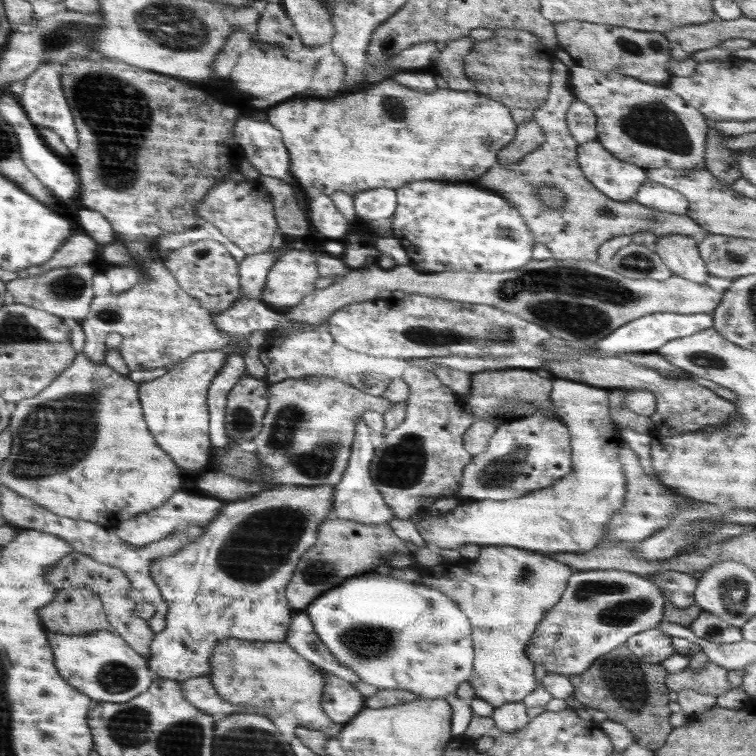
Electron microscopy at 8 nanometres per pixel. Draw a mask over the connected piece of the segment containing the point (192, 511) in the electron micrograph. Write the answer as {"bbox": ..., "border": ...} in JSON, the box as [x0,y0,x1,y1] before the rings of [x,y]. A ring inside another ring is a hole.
{"bbox":[112,488,225,546],"border":[[[180,488],[159,508],[138,514],[134,518],[122,521],[112,532],[122,538],[130,546],[148,546],[150,542],[158,542],[172,534],[172,530],[180,530],[184,526],[202,526],[205,527],[210,520],[217,516],[217,511],[225,502],[222,499],[210,497],[194,491],[193,489]]]}

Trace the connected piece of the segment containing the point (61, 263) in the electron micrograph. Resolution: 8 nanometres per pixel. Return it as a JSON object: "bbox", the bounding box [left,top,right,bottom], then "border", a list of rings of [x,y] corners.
{"bbox":[36,230,101,276],"border":[[[83,230],[70,236],[50,260],[38,265],[36,274],[40,276],[48,270],[60,267],[70,267],[86,263],[94,263],[99,259],[101,245]]]}

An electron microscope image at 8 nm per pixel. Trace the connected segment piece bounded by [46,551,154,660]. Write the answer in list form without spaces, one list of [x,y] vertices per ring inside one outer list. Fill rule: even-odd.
[[[76,551],[69,553],[62,561],[59,561],[54,568],[48,568],[46,579],[50,585],[58,588],[74,588],[82,586],[82,588],[90,588],[101,598],[104,603],[104,611],[109,619],[110,626],[114,628],[122,639],[128,643],[133,650],[140,654],[144,659],[151,658],[150,642],[154,638],[150,626],[146,619],[136,615],[136,603],[130,597],[132,586],[126,574],[118,567],[107,565],[106,563],[98,562],[86,553],[82,554]]]

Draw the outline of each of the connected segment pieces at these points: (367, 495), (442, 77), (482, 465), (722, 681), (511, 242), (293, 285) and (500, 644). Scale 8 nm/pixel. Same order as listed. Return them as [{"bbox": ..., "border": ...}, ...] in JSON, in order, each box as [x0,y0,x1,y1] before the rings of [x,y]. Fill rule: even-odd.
[{"bbox":[331,418,397,524],"border":[[[360,418],[356,424],[356,436],[354,436],[348,466],[342,480],[333,486],[331,519],[352,520],[362,522],[362,524],[387,524],[397,518],[386,505],[382,493],[374,488],[372,479],[370,479],[370,462],[372,462],[374,453],[375,448],[370,441],[370,428],[364,424],[364,418]]]},{"bbox":[431,36,475,91],"border":[[[468,36],[447,43],[438,56],[438,62],[431,68],[441,84],[457,91],[475,90],[464,70],[464,59],[472,45],[474,41]]]},{"bbox":[456,415,572,501],"border":[[[535,415],[497,426],[486,451],[472,455],[462,472],[456,496],[471,500],[505,501],[530,491],[552,486],[572,470],[571,439],[565,423],[558,417]]]},{"bbox":[665,661,732,697],"border":[[[708,661],[700,669],[686,667],[675,673],[667,673],[665,683],[672,692],[693,690],[718,697],[732,688],[727,674],[728,671],[725,668]]]},{"bbox":[353,180,532,272],"border":[[[414,180],[396,190],[376,188],[356,192],[353,201],[357,216],[368,221],[380,223],[381,220],[394,216],[394,238],[406,250],[410,262],[418,264],[422,270],[500,272],[520,268],[531,261],[532,238],[520,212],[508,204],[502,196],[478,186],[473,181]]]},{"bbox":[262,247,319,312],"border":[[[300,247],[298,251],[284,254],[276,259],[266,278],[266,286],[262,290],[262,302],[270,305],[272,310],[284,312],[292,305],[300,303],[306,295],[314,292],[314,283],[319,278],[316,270],[316,256],[307,247]]]},{"bbox":[410,545,573,732],"border":[[[504,545],[481,547],[478,557],[472,560],[468,574],[474,590],[464,590],[456,584],[456,566],[452,563],[446,576],[450,578],[448,588],[444,588],[444,566],[441,564],[433,567],[415,565],[410,572],[418,582],[449,596],[471,622],[474,657],[468,682],[474,688],[473,698],[493,706],[491,717],[500,730],[516,732],[531,721],[523,700],[538,688],[539,683],[534,677],[534,664],[524,654],[526,641],[544,615],[560,601],[573,572],[570,566],[542,553]]]}]

